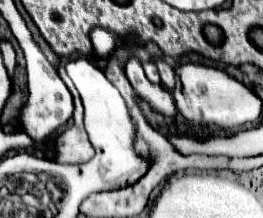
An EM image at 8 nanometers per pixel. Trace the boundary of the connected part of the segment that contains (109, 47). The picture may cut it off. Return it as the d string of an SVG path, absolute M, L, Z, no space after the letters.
M97 26L97 28L91 30L89 38L91 38L91 44L93 44L93 54L95 54L97 58L101 58L101 60L105 60L105 58L115 58L113 55L109 57L109 54L111 54L111 52L115 50L115 46L117 46L117 40L115 40L115 34L113 34L113 32Z

